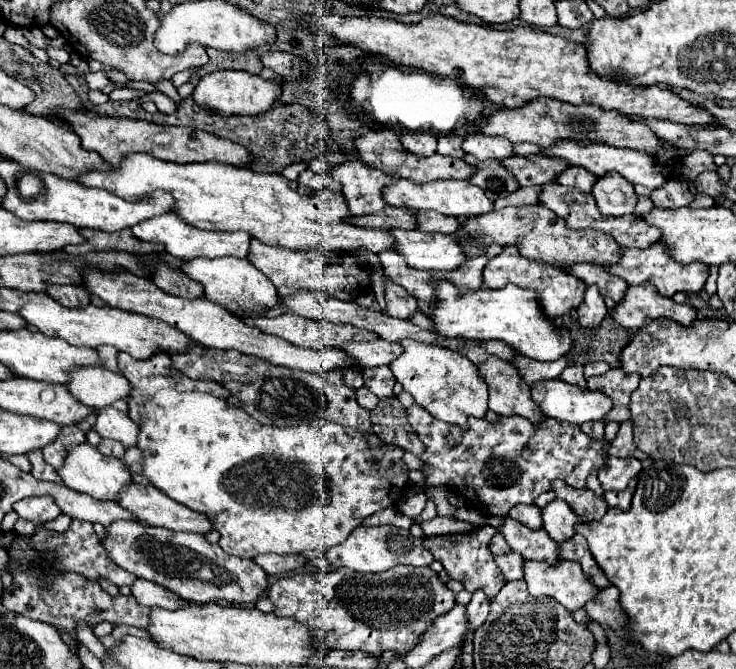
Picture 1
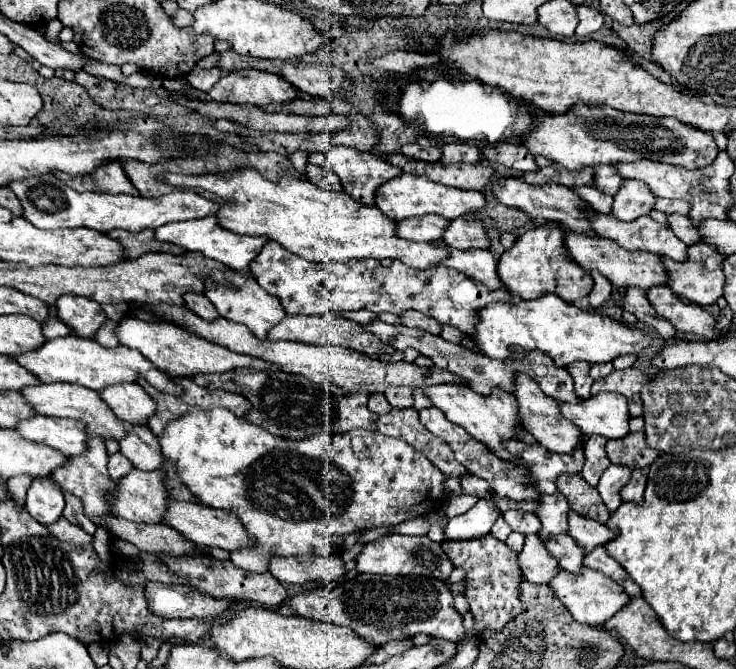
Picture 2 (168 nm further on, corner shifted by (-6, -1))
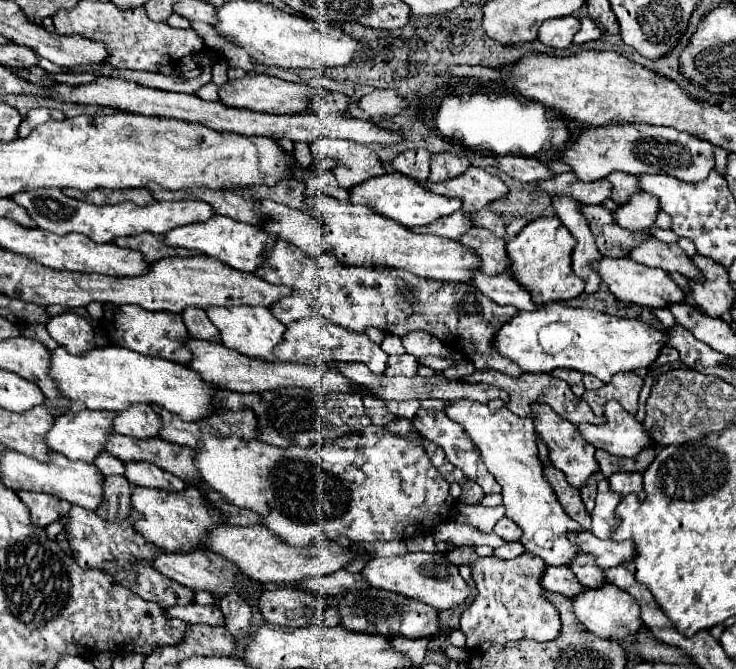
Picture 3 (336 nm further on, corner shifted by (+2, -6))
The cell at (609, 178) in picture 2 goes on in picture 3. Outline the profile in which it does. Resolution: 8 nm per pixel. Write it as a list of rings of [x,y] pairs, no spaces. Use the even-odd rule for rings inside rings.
[[[615,172],[615,174],[609,176],[609,182],[613,184],[613,196],[611,196],[611,200],[615,200],[617,204],[623,204],[625,198],[641,192],[641,188],[637,184],[637,176],[629,176],[629,174],[621,174],[621,172],[617,174]]]

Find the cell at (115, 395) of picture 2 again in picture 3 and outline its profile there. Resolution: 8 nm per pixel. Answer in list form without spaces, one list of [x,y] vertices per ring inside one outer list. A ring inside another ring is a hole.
[[[133,404],[129,410],[117,412],[115,432],[131,438],[157,438],[161,430],[161,418],[147,404]]]

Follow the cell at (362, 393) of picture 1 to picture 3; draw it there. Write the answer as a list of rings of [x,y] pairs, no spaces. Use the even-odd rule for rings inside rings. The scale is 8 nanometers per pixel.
[[[365,396],[365,398],[363,398],[363,404],[365,404],[365,412],[367,412],[367,416],[371,418],[373,424],[385,426],[385,424],[389,424],[389,422],[395,418],[395,416],[387,410],[385,402],[379,400],[379,398],[375,398],[375,396]]]

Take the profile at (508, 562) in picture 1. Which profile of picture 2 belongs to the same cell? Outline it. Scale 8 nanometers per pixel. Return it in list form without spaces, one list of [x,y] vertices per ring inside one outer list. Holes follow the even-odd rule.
[[[525,535],[525,547],[517,559],[523,579],[529,583],[549,583],[549,579],[559,571],[557,561],[545,551],[537,535]]]

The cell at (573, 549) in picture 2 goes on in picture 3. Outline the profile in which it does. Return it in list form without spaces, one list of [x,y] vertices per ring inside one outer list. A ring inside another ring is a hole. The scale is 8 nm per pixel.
[[[583,554],[577,556],[577,560],[573,560],[571,570],[575,572],[577,580],[585,586],[585,588],[601,588],[601,584],[605,584],[605,570],[599,568],[593,560],[593,556]]]

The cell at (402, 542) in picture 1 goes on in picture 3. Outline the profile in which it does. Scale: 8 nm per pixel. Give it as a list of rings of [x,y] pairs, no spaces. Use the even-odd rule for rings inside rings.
[[[411,552],[399,558],[373,558],[367,562],[367,566],[361,572],[365,580],[375,588],[385,588],[391,592],[397,592],[401,596],[409,596],[415,600],[421,600],[423,604],[429,604],[437,610],[457,608],[469,598],[469,586],[459,576],[459,568],[451,562],[447,562],[439,554],[427,554],[427,552]]]

